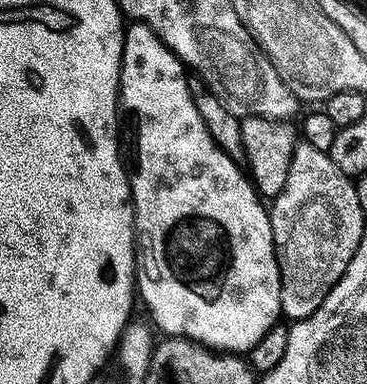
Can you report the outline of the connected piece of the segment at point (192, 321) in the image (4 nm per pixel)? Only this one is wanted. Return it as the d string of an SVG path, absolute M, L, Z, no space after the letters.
M132 23L127 26L124 34L124 58L120 72L120 99L123 108L127 112L129 109L140 120L140 154L136 157L136 174L133 172L130 177L132 183L131 206L136 210L136 243L139 246L136 254L139 300L142 305L144 301L149 315L156 320L155 328L157 330L160 328L169 338L196 341L207 349L221 353L251 354L252 349L258 347L258 343L262 343L262 339L266 339L266 335L282 317L282 279L276 258L272 219L265 202L256 192L256 187L252 184L249 174L234 158L226 155L226 151L210 135L206 123L202 123L202 115L198 115L198 107L192 98L192 86L184 62L174 55L174 51L170 51L170 47L166 47L166 43L148 25Z

